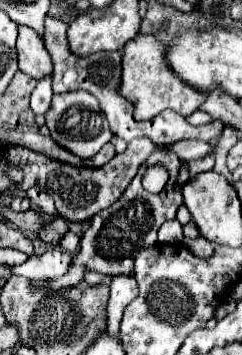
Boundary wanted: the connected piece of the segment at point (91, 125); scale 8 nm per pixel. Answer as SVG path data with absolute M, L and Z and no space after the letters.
M70 91L62 95L52 97L52 105L46 113L46 127L50 129L50 137L70 153L82 159L94 157L102 145L106 145L112 139L108 121L98 105L98 99L88 91Z

